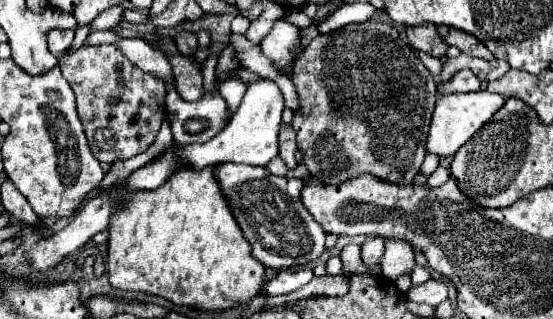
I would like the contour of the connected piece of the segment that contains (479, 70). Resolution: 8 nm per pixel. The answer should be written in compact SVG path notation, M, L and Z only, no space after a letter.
M460 53L460 57L448 59L444 63L444 71L440 75L440 81L450 79L460 69L472 70L478 79L498 79L510 70L510 65L504 60L493 59L492 61L486 61Z

